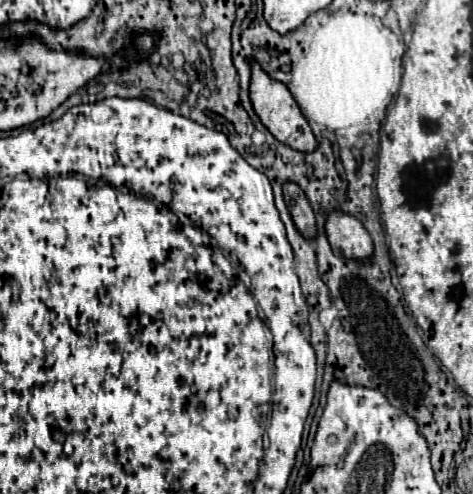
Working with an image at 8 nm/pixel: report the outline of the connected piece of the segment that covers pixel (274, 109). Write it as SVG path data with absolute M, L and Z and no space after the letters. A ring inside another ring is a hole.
M253 64L253 76L251 76L251 102L253 102L253 108L257 112L257 116L261 118L263 126L283 144L291 146L293 150L299 150L299 152L313 152L319 142L317 138L313 136L311 132L311 126L307 124L307 120L303 118L297 102L293 100L291 92L287 90L285 84L277 82L277 80L271 80L259 64Z

